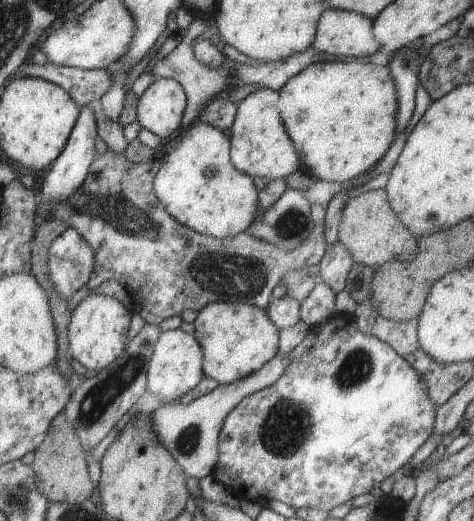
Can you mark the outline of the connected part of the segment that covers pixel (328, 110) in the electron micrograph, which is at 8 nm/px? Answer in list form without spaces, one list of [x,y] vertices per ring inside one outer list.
[[[318,62],[279,89],[276,109],[300,159],[300,174],[342,183],[368,172],[396,134],[396,89],[388,65]]]

